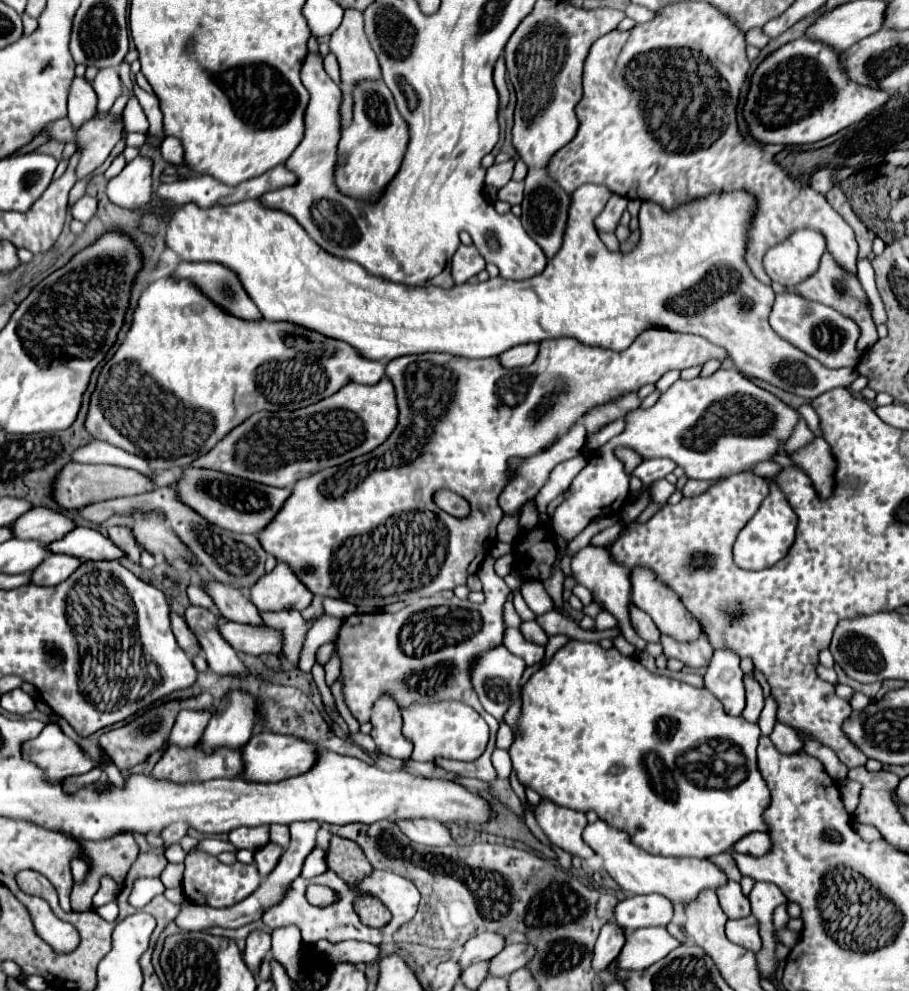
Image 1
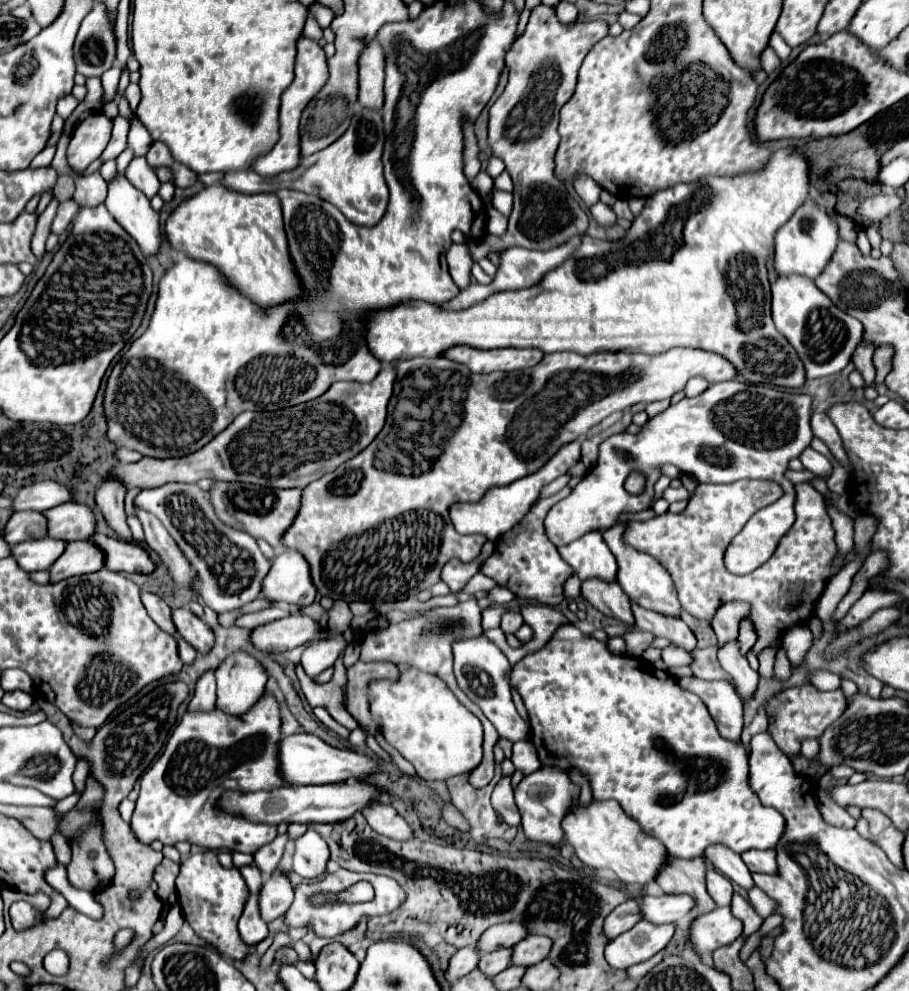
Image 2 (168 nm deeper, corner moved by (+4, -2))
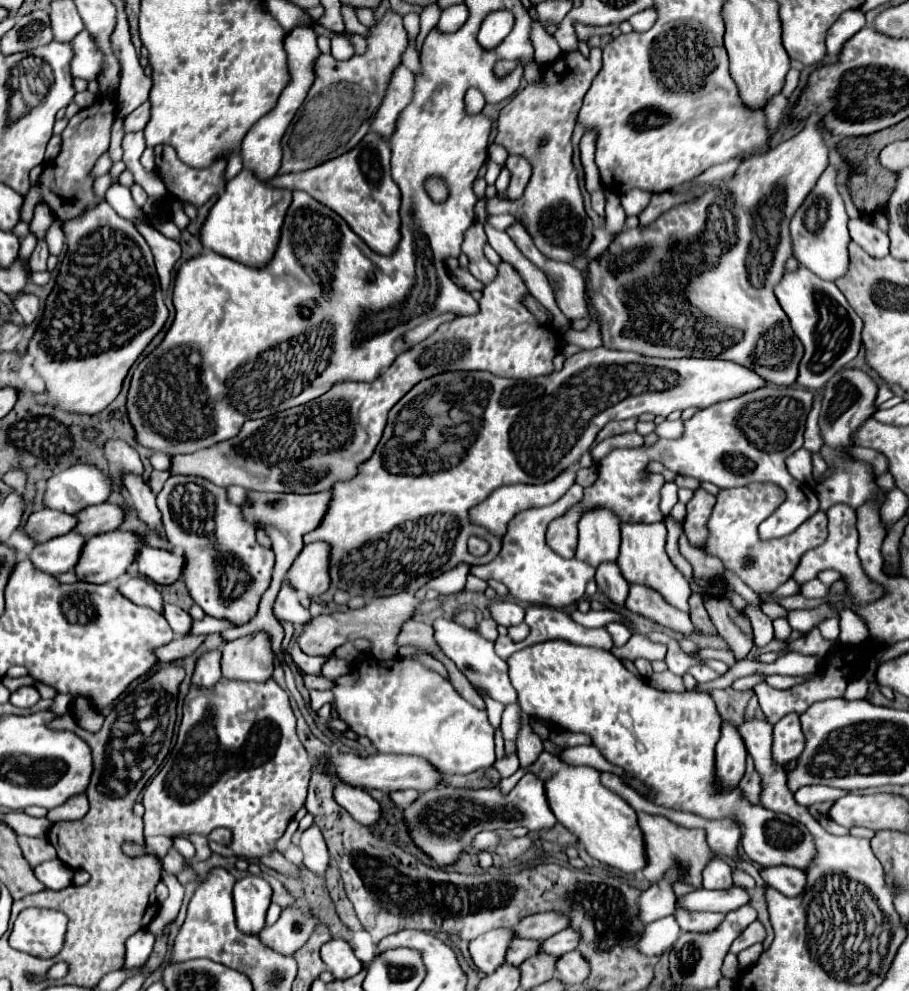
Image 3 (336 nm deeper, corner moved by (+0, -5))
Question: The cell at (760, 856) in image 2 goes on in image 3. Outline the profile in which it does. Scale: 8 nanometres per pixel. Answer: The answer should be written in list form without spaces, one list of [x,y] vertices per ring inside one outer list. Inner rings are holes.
[[[765,866],[759,874],[765,880],[765,884],[781,890],[781,894],[785,896],[795,896],[803,892],[805,886],[803,870],[797,870],[793,866]]]

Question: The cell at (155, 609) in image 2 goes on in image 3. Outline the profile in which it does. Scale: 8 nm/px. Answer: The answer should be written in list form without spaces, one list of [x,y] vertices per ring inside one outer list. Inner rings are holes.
[[[131,578],[129,582],[119,586],[119,592],[139,606],[147,606],[159,614],[163,614],[163,598],[155,590],[155,586],[145,578]]]

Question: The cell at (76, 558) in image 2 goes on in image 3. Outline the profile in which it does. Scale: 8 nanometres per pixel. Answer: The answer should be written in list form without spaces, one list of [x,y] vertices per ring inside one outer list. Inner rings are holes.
[[[113,530],[107,534],[91,536],[73,568],[79,580],[105,584],[121,576],[135,560],[135,550],[141,542],[133,532]]]

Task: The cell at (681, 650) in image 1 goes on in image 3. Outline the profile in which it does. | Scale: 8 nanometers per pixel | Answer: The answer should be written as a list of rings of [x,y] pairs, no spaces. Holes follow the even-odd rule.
[[[631,586],[625,606],[629,612],[645,616],[659,626],[677,630],[681,634],[693,632],[693,624],[691,624],[687,612],[675,610],[673,606],[663,602],[663,598],[659,594],[655,594],[655,590],[647,590],[645,586]]]

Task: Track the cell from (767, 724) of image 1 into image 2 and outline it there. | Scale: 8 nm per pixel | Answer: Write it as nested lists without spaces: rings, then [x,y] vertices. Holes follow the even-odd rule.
[[[778,641],[773,647],[764,650],[759,656],[759,673],[763,677],[771,677],[775,663],[775,655],[777,648],[781,643]]]

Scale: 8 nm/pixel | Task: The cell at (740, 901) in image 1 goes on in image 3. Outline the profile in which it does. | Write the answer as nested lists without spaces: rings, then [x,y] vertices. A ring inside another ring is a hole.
[[[713,858],[707,864],[707,870],[703,870],[703,888],[707,890],[729,890],[733,888],[733,876],[731,868],[725,860]]]

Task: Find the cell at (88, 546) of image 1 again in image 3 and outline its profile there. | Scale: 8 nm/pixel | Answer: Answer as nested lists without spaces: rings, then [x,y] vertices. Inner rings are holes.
[[[141,546],[135,558],[139,574],[157,582],[157,584],[173,584],[181,578],[183,558],[175,556],[167,550],[157,550],[151,546]]]

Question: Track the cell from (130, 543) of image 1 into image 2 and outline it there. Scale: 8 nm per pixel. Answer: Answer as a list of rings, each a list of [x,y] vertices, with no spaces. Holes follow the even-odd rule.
[[[107,477],[101,483],[101,487],[97,489],[95,501],[97,501],[97,507],[101,509],[103,517],[107,519],[109,527],[119,533],[119,539],[131,541],[131,531],[125,523],[125,509],[123,509],[125,495],[127,495],[127,485],[123,485],[115,477]]]

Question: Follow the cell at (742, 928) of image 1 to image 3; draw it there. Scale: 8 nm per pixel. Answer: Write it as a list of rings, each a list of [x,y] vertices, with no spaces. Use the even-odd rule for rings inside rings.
[[[677,910],[675,912],[675,918],[677,918],[677,924],[683,932],[697,932],[697,934],[709,934],[709,932],[715,932],[725,914],[717,914],[717,912],[699,912],[699,914],[689,914],[685,910]]]

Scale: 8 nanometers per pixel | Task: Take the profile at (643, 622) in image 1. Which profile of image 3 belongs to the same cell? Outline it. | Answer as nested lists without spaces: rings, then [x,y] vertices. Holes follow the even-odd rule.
[[[615,562],[611,564],[603,564],[597,568],[595,572],[595,582],[597,588],[619,608],[625,606],[627,594],[629,594],[629,584],[625,582],[625,578],[619,574],[619,566]]]

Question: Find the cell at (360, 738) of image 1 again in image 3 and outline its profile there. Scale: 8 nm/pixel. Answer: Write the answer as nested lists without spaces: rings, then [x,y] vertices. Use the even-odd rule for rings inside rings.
[[[310,690],[310,704],[311,708],[314,711],[318,711],[327,700],[333,700],[333,693],[331,690],[326,691],[318,691],[318,690]]]

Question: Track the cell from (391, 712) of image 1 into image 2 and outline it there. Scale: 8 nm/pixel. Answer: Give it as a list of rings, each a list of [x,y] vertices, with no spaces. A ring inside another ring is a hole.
[[[357,661],[347,669],[347,711],[369,731],[375,733],[375,721],[369,713],[369,697],[367,697],[367,683],[373,679],[395,679],[399,675],[393,663],[363,663]]]

